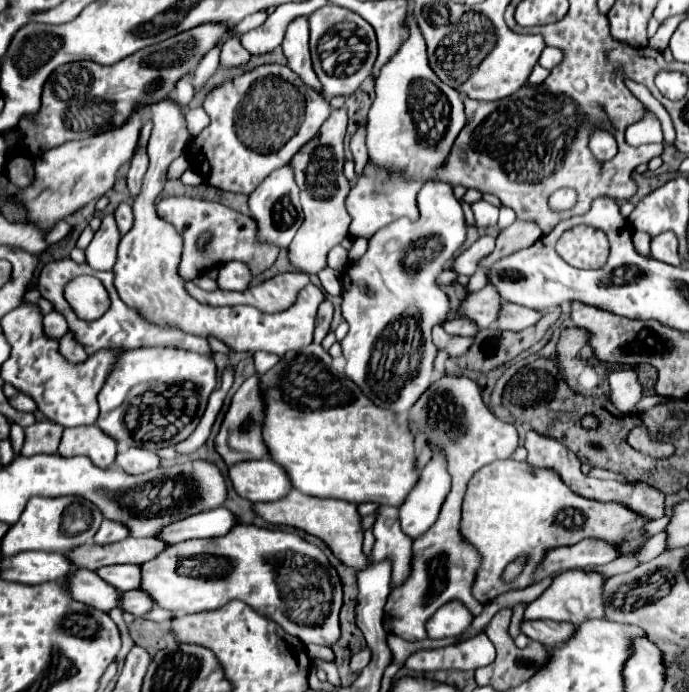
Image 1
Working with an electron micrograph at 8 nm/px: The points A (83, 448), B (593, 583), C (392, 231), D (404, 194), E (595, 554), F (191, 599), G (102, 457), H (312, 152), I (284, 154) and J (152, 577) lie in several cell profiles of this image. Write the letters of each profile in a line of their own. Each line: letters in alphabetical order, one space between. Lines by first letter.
A G
B
C
D
E
F J
H
I

